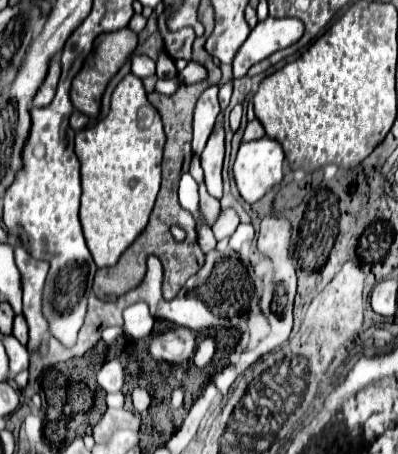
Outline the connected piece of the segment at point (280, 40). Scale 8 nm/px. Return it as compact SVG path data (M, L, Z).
M267 17L265 21L257 23L257 27L251 29L247 41L235 55L233 75L245 77L249 67L253 67L255 63L267 59L275 51L281 51L297 43L297 39L303 37L303 31L305 31L303 23L295 17L285 17L285 19Z

